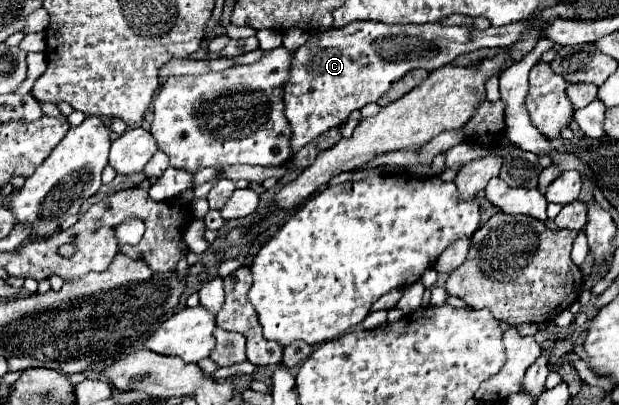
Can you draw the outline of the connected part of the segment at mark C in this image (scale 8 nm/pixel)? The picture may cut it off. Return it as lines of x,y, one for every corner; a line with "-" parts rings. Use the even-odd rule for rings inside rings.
352,21
344,27
312,35
306,45
296,49
290,81
284,85
286,117
292,127
292,151
300,151
330,127
340,127
354,109
376,103
408,71
416,67
434,71
448,65
454,57
480,47
512,47
520,37
530,33
530,27
528,21
488,27
486,31
474,25
384,25
376,21

